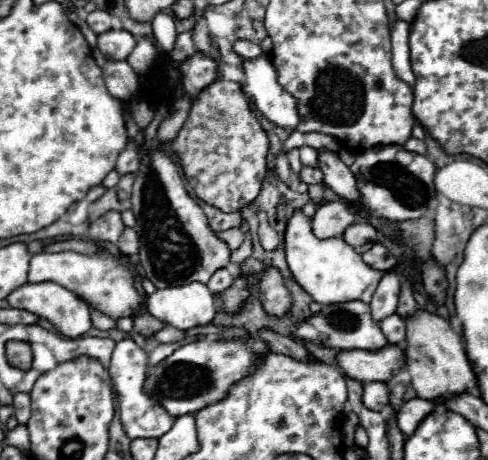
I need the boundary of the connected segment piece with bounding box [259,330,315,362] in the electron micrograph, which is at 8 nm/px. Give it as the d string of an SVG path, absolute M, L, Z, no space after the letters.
M261 330L259 336L261 336L265 342L269 342L269 346L271 346L273 352L291 356L291 358L301 360L301 362L311 362L311 360L315 360L315 358L311 356L311 352L309 352L305 346L293 342L291 338L283 336L283 334L275 334L275 332L271 332L271 330Z

